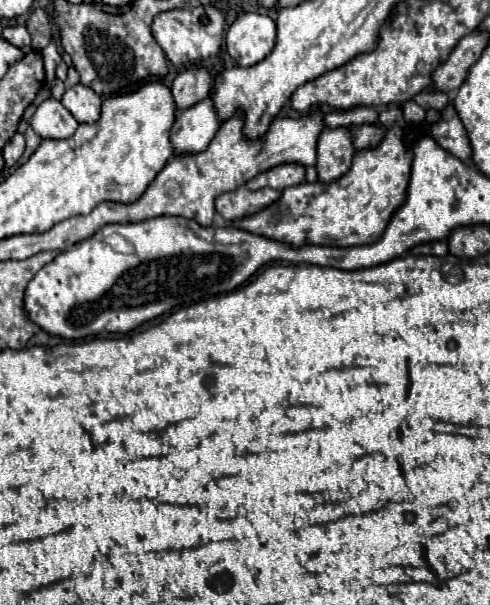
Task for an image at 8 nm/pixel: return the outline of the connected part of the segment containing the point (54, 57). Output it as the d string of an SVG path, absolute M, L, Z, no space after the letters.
M54 41L46 49L42 49L42 57L44 57L44 71L46 71L46 85L44 87L50 89L50 83L56 79L54 77L54 69L60 63L60 53L58 53Z

